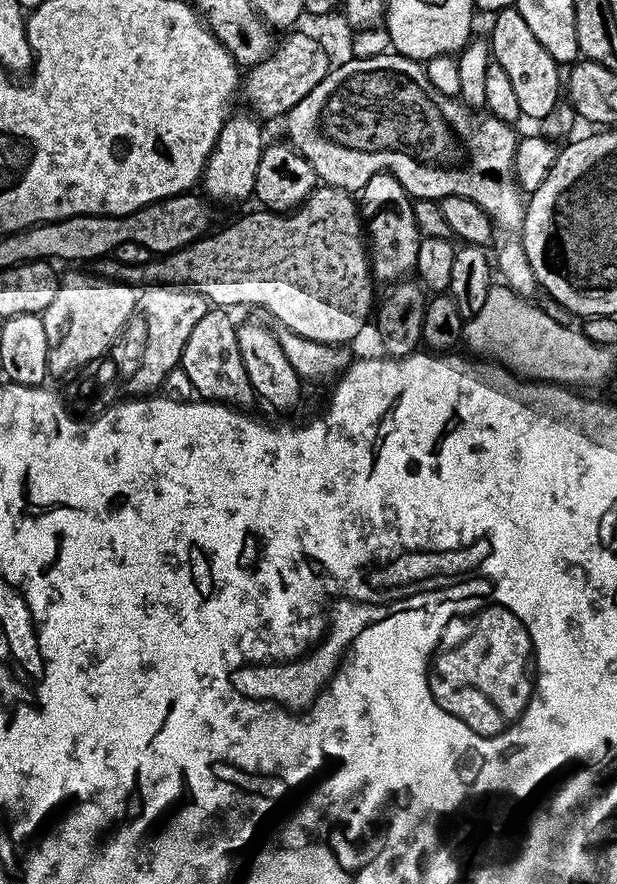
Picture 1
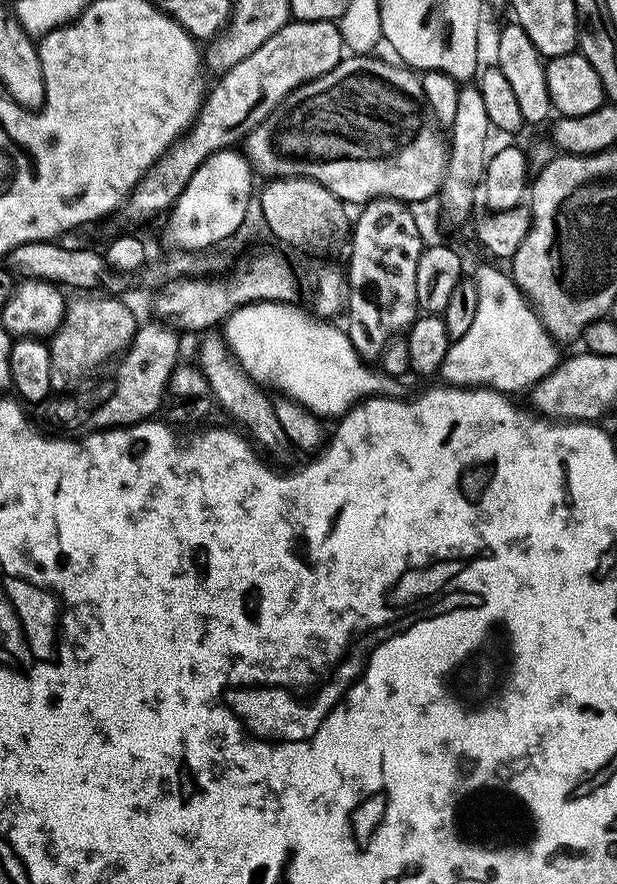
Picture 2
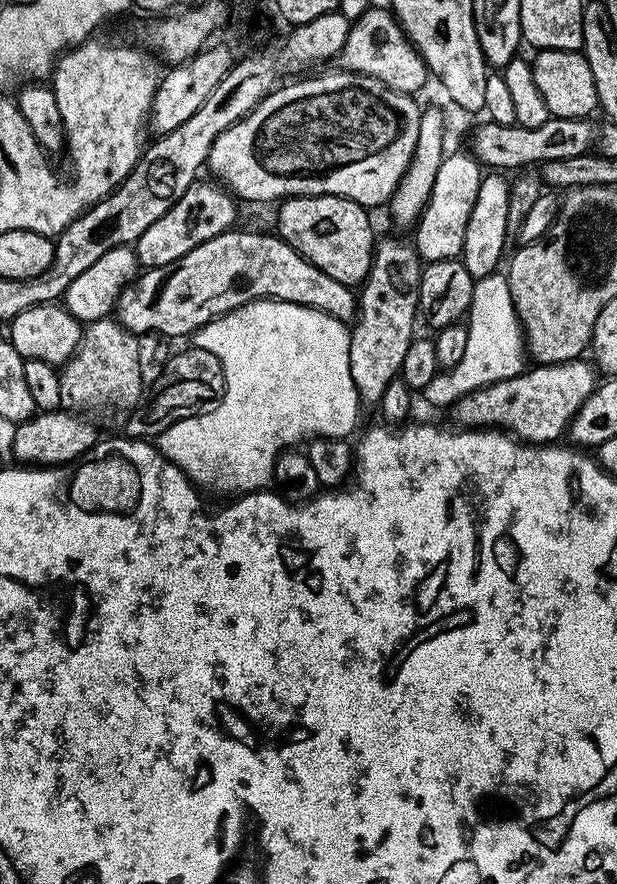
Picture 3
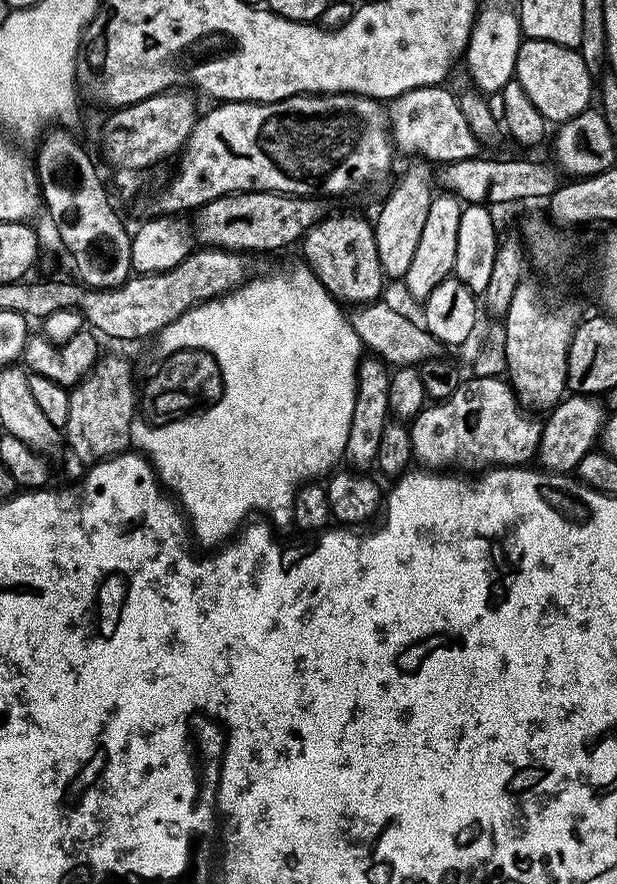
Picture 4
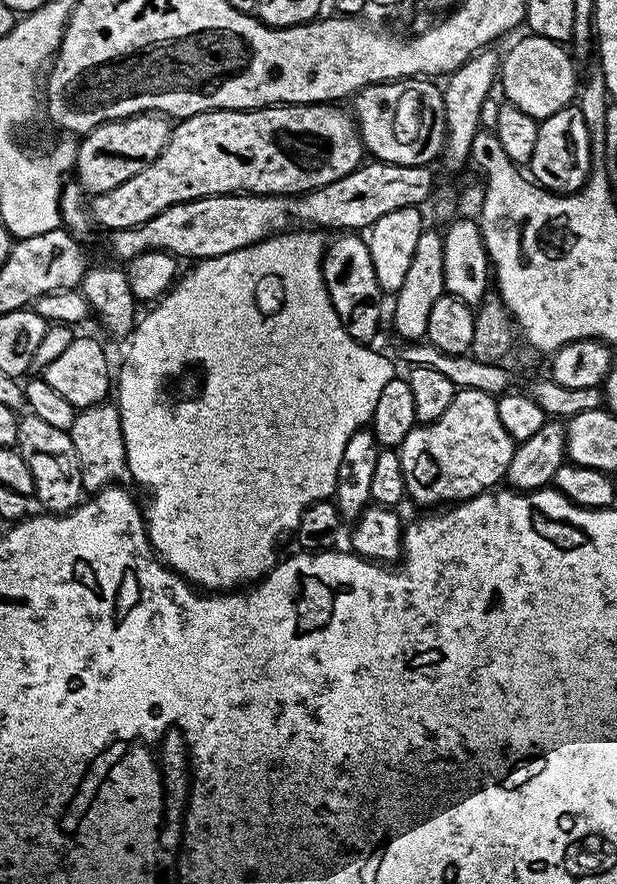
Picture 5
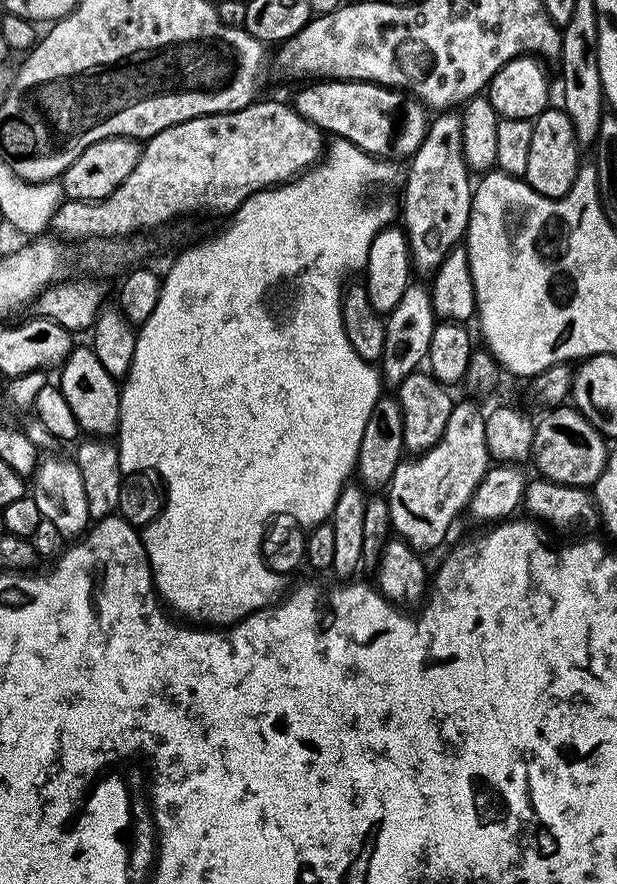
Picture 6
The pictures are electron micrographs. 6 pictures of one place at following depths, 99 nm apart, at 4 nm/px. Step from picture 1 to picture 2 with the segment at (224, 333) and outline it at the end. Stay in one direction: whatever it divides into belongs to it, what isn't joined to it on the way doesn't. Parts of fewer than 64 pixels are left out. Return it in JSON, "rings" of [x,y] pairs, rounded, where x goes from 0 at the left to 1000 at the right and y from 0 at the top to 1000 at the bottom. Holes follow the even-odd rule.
{"rings":[[[332,374],[323,381],[323,385],[318,412],[342,439],[345,454],[352,457],[352,460],[355,463],[358,460],[402,486],[400,492],[407,495],[407,499],[417,506],[426,508],[442,528],[455,532],[478,528],[486,518],[485,508],[464,493],[464,489],[444,466],[442,451],[431,448],[433,442],[391,415],[355,374]]]}

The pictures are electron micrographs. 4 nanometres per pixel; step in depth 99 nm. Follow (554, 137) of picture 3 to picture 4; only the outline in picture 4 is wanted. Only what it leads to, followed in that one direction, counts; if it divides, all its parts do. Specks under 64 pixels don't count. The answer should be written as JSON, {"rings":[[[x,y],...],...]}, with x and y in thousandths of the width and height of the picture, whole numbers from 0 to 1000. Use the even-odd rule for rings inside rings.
{"rings":[[[720,97],[665,102],[639,111],[626,122],[635,162],[643,169],[663,172],[668,179],[686,179],[708,187],[734,186],[780,175],[781,163],[762,147],[739,114],[737,104]]]}

